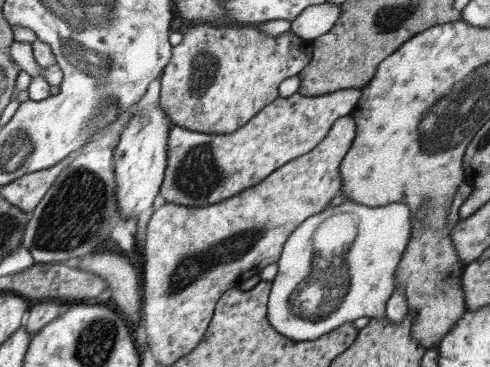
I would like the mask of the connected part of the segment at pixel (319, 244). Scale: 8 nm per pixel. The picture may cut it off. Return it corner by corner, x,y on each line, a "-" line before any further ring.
347,200
346,204
336,206
334,212
342,214
332,215
329,206
300,224
286,239
277,260
278,272
271,282
266,317
276,332
290,340
317,340
348,321
354,322
363,316
380,320
386,316
388,298
396,283
396,267
402,259
402,253
406,251
412,233
409,206
390,203
381,207
369,207

